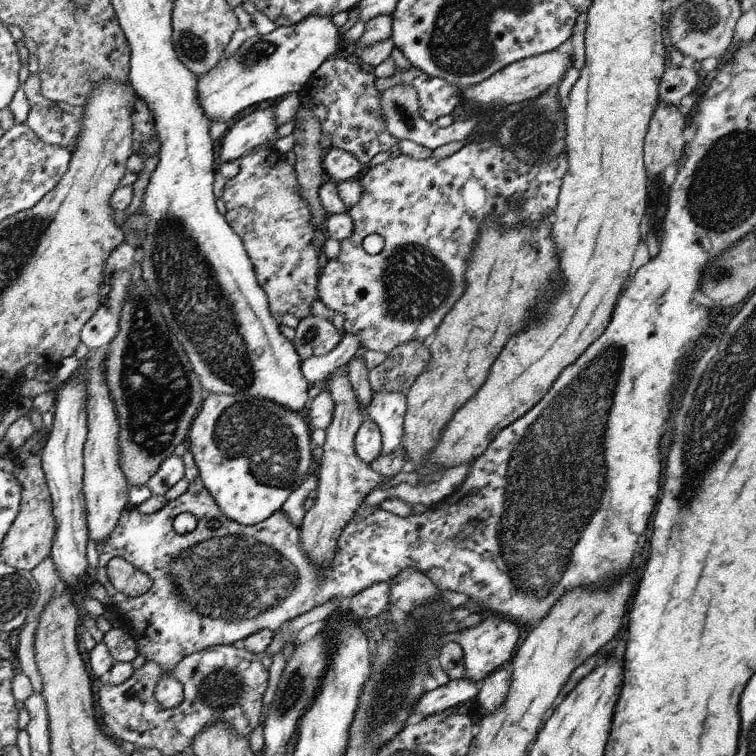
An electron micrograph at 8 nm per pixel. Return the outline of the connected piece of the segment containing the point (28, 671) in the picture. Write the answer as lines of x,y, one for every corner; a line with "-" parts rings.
36,619
28,620
15,641
17,644
17,649
15,650
17,662
21,671
29,677
34,692
41,692
43,687
42,676
34,656
34,634
38,624

